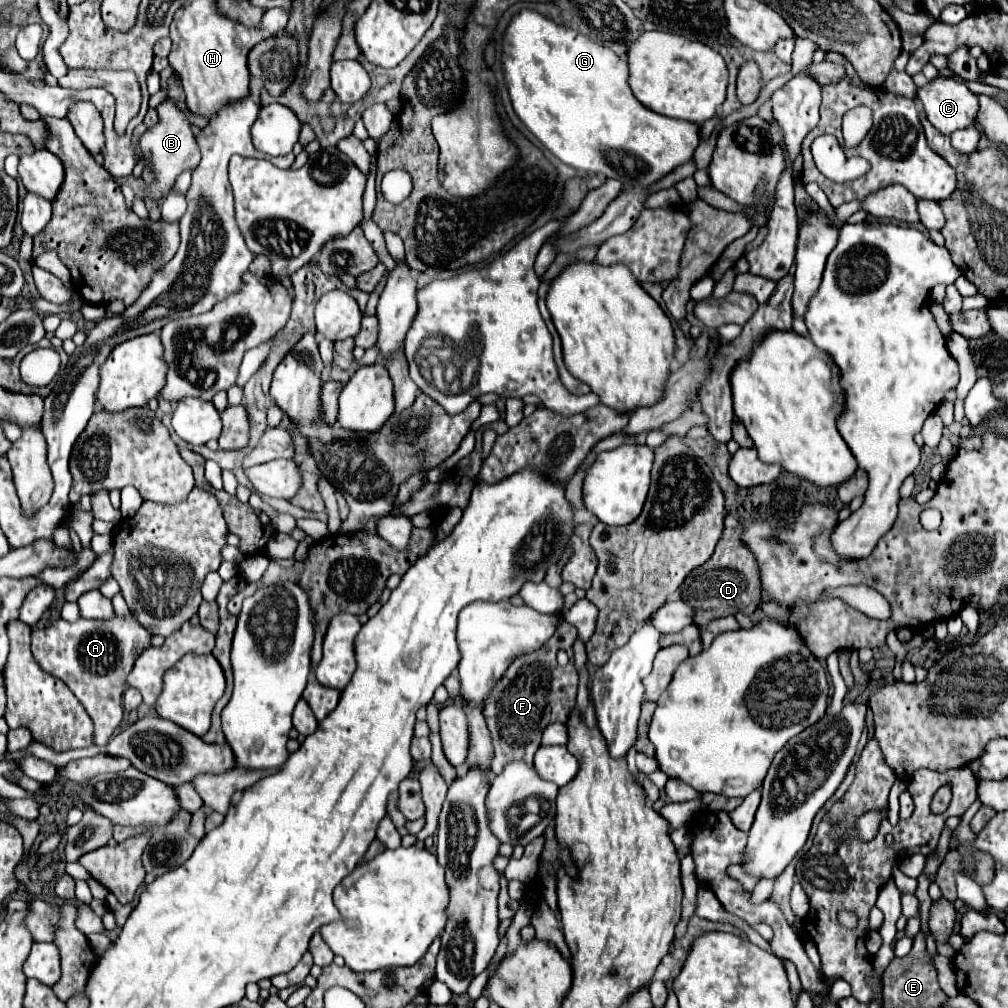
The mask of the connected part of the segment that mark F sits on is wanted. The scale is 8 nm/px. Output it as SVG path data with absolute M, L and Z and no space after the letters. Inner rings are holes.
M561 621L561 625L557 625L555 635L539 651L521 655L509 665L503 679L491 691L489 701L485 701L483 715L495 747L491 761L491 771L495 775L499 775L505 763L513 759L523 759L527 763L533 763L533 755L541 745L543 729L555 719L567 723L569 713L575 709L575 695L579 683L579 675L575 673L573 657L571 657L573 655L571 647L575 639L577 639L577 629L571 623ZM559 649L565 649L569 653L569 663L565 667L559 667L555 661L555 653Z

